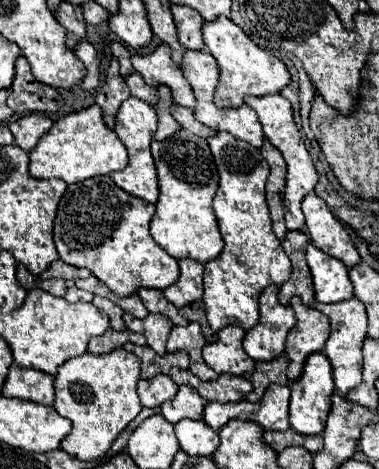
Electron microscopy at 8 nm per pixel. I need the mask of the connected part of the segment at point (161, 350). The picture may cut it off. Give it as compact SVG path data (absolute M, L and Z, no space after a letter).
M148 314L144 320L140 320L140 322L136 320L136 324L138 324L136 332L142 332L146 336L148 346L156 354L164 356L166 354L166 340L168 340L172 322L162 314Z

